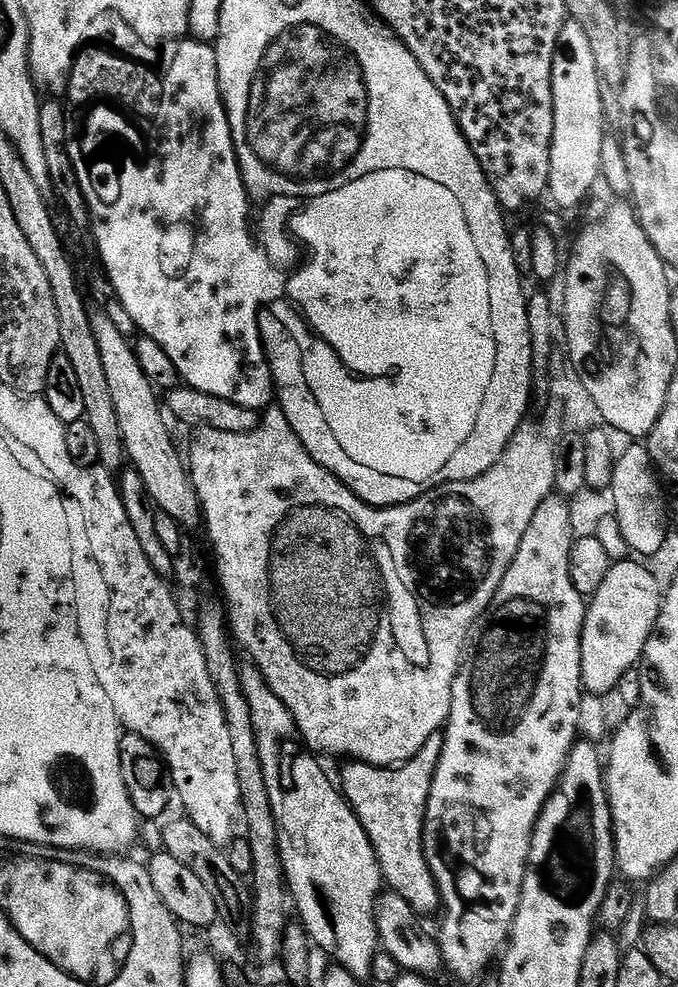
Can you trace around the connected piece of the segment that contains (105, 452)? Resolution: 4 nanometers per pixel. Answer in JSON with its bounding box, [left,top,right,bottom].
[62,334,126,472]

